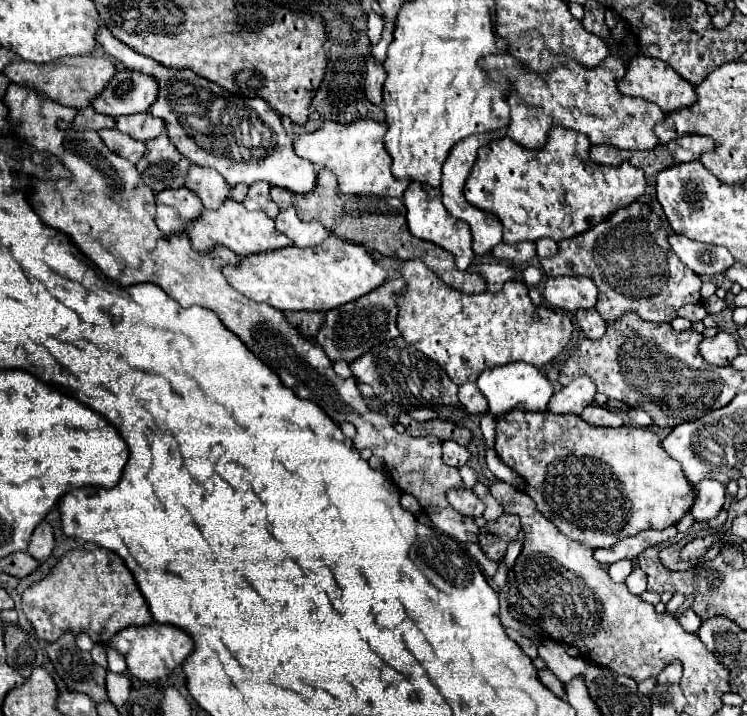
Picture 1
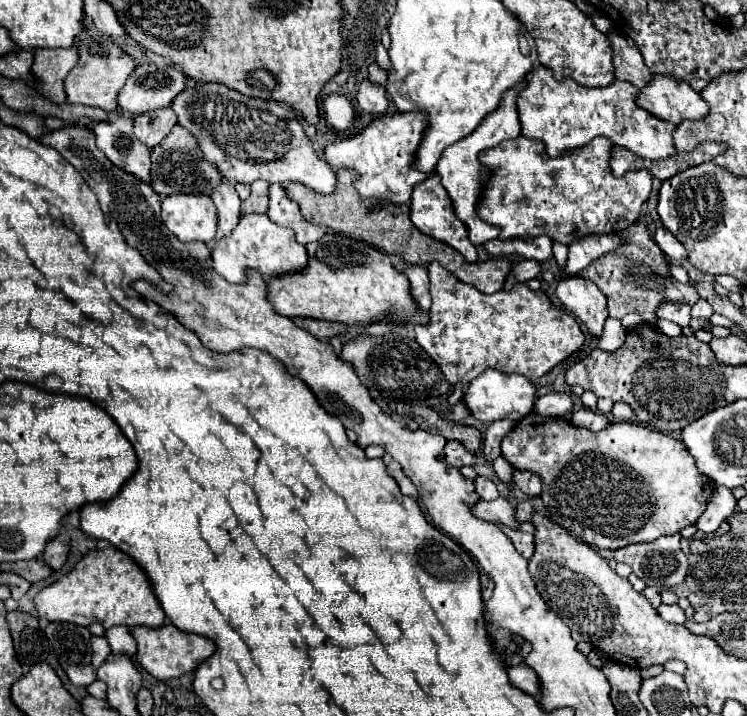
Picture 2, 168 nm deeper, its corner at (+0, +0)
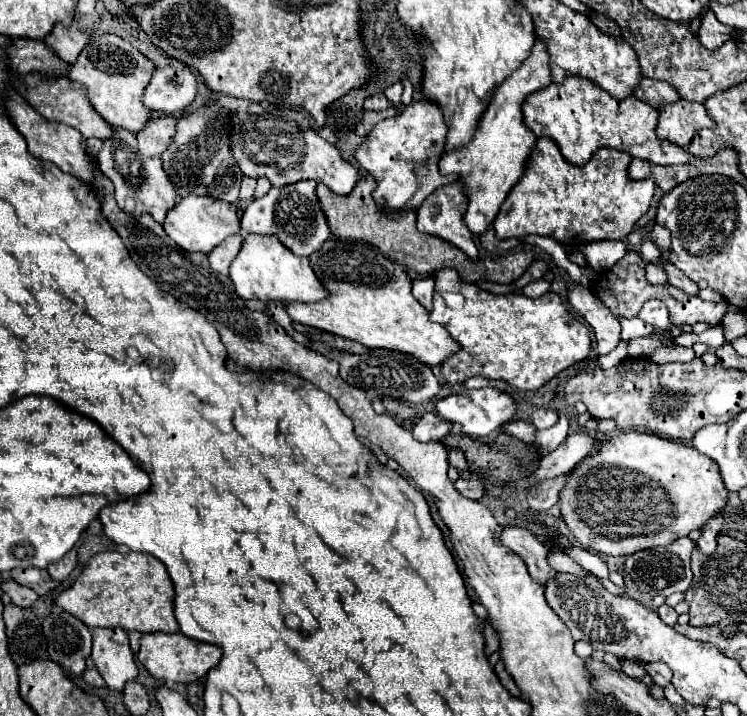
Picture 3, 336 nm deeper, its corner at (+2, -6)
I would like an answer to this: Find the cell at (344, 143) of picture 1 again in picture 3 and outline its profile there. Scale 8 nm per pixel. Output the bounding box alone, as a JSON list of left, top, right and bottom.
[355,100,459,210]

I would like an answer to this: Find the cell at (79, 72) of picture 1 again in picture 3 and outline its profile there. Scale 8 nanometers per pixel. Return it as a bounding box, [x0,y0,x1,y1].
[67,34,155,134]

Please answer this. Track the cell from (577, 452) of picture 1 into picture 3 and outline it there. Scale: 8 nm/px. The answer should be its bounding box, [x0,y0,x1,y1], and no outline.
[559,430,731,556]

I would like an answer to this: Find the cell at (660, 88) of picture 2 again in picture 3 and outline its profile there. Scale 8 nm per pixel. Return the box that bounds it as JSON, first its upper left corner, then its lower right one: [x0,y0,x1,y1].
[657,100,715,150]

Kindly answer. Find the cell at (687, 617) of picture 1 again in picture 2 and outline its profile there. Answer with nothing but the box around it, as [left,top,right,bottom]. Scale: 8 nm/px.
[659,604,687,624]

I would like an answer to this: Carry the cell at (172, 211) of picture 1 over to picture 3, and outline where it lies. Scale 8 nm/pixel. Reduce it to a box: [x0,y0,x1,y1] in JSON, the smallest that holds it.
[163,195,241,254]

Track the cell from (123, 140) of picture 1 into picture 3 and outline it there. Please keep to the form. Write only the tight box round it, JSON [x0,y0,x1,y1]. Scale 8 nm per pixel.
[97,128,177,224]

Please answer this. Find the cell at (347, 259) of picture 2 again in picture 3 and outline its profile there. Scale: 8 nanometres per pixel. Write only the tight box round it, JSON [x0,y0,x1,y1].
[285,240,461,368]

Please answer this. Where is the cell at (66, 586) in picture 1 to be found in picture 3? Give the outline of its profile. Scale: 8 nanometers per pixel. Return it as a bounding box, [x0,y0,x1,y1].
[55,552,177,632]

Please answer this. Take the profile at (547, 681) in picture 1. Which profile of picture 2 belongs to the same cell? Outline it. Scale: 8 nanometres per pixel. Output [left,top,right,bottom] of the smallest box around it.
[509,664,541,696]

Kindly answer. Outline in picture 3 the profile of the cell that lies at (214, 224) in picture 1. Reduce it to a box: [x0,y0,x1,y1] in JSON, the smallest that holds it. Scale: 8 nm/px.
[231,234,329,302]

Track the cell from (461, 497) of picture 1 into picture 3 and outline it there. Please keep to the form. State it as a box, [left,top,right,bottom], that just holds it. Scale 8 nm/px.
[501,526,557,586]

